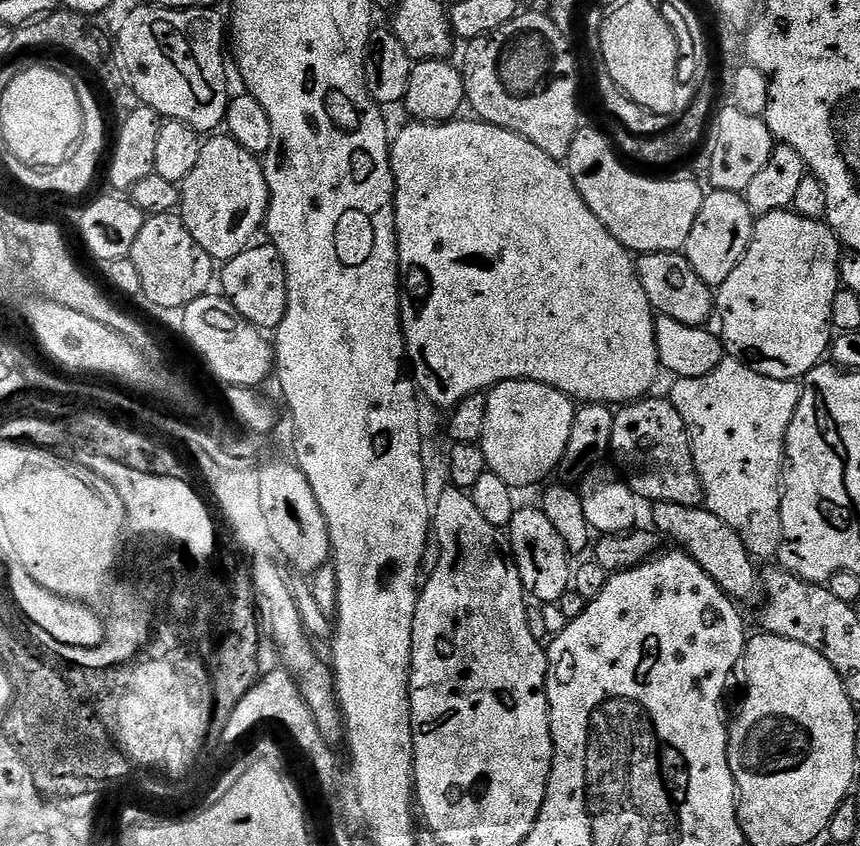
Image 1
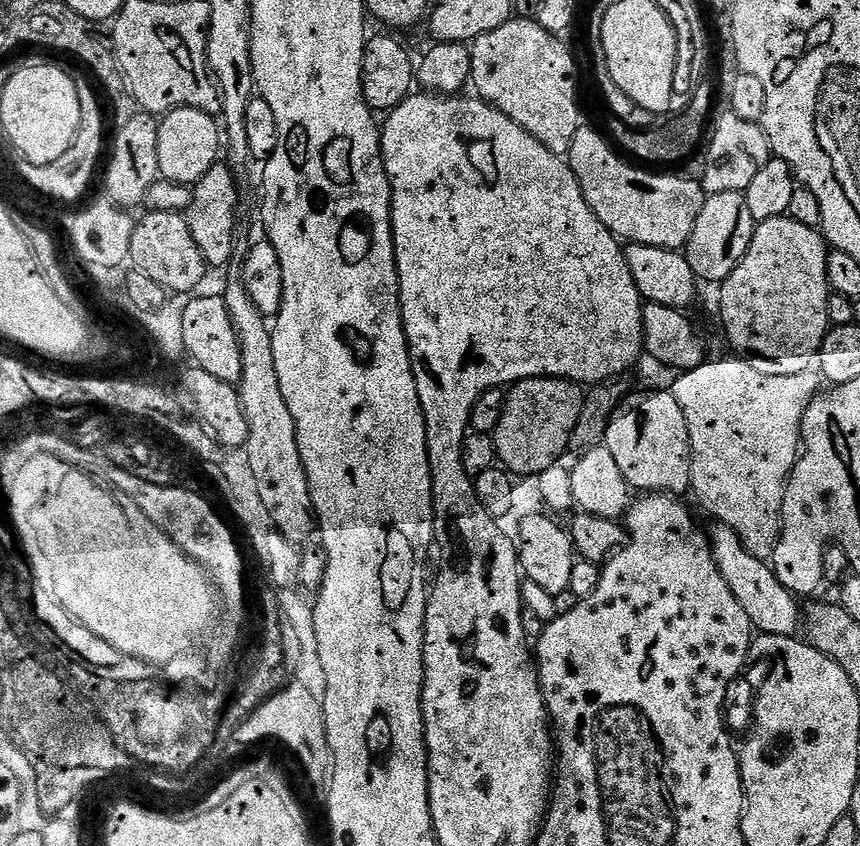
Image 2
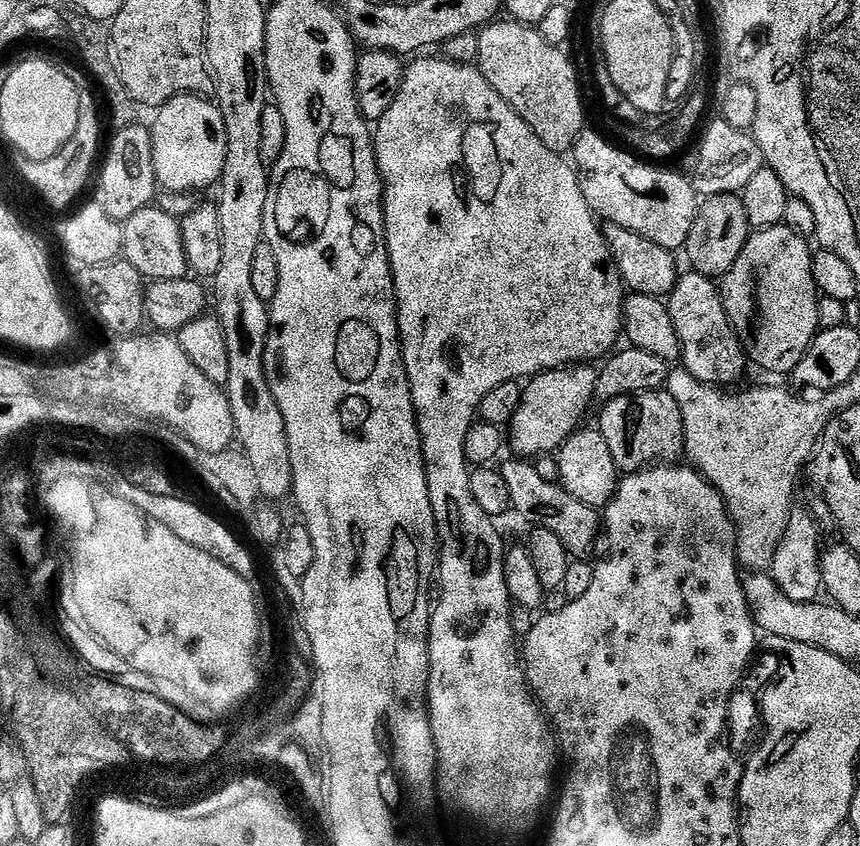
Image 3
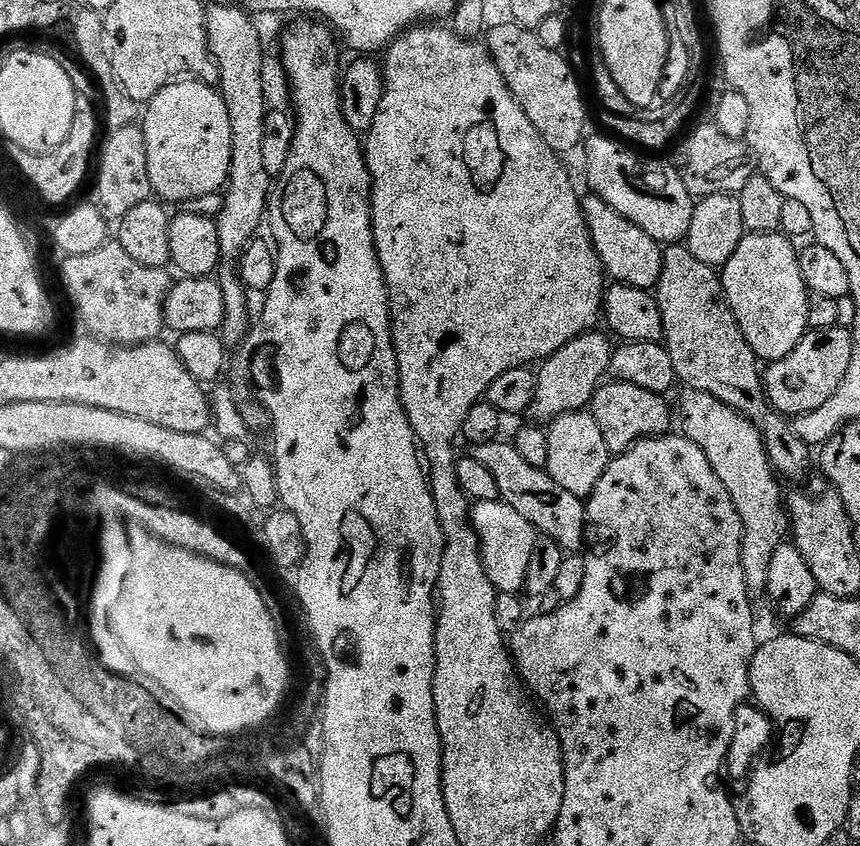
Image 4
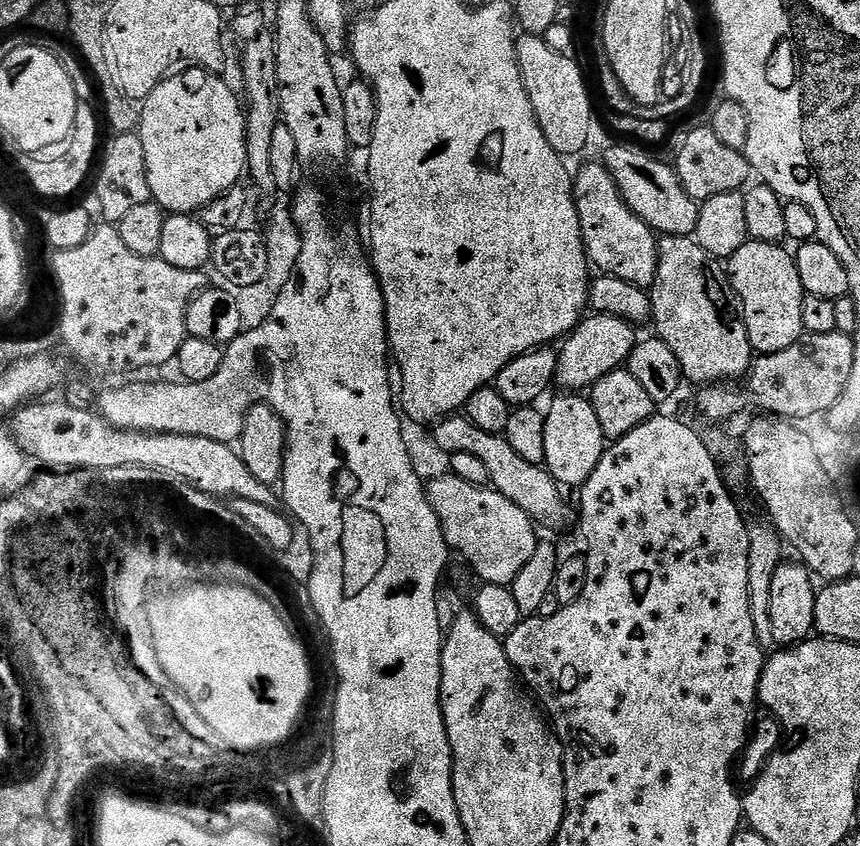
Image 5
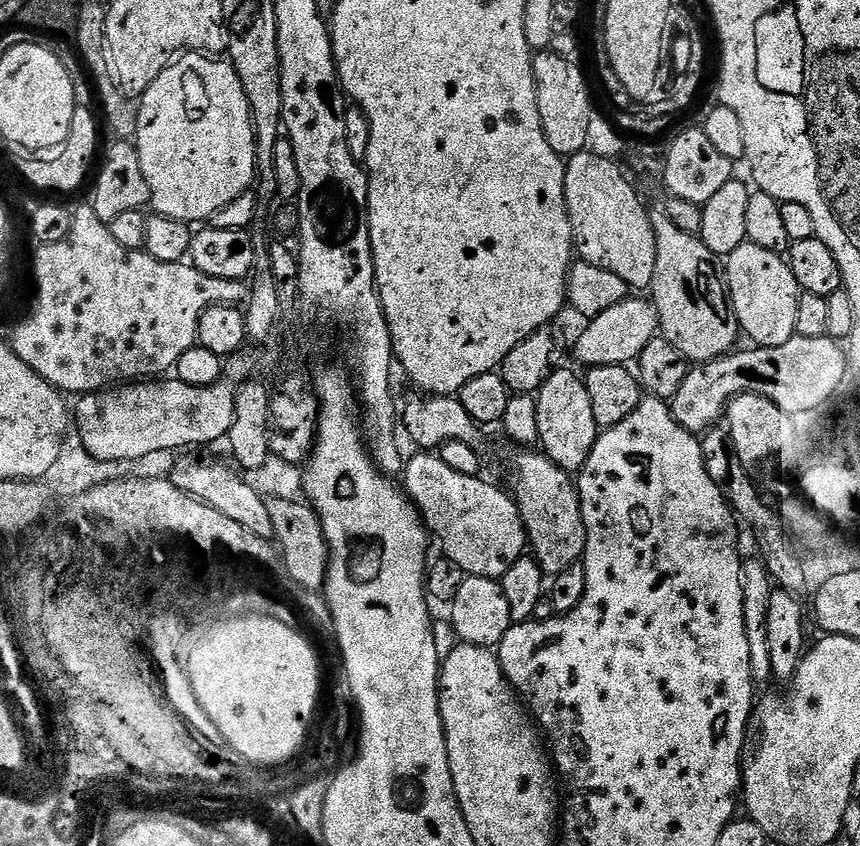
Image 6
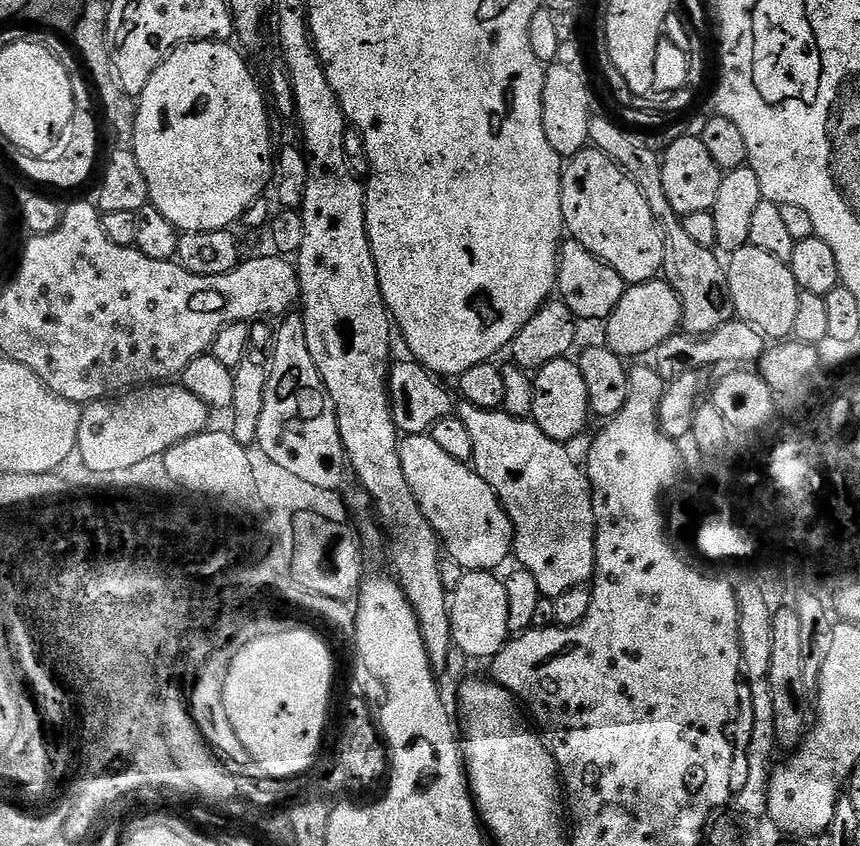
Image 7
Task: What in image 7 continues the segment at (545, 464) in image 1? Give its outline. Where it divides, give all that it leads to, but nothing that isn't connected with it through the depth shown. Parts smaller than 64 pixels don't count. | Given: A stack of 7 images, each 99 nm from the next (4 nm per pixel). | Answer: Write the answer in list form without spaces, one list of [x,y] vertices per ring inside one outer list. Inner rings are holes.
[[[663,278],[647,280],[641,284],[634,284],[625,287],[622,294],[622,302],[618,302],[618,306],[614,306],[612,313],[608,315],[604,336],[606,346],[612,352],[617,352],[619,356],[631,358],[631,356],[640,356],[636,358],[644,358],[649,354],[655,353],[662,346],[662,342],[666,342],[669,338],[678,332],[681,327],[682,317],[680,315],[680,299],[675,290],[668,285],[668,281]]]

